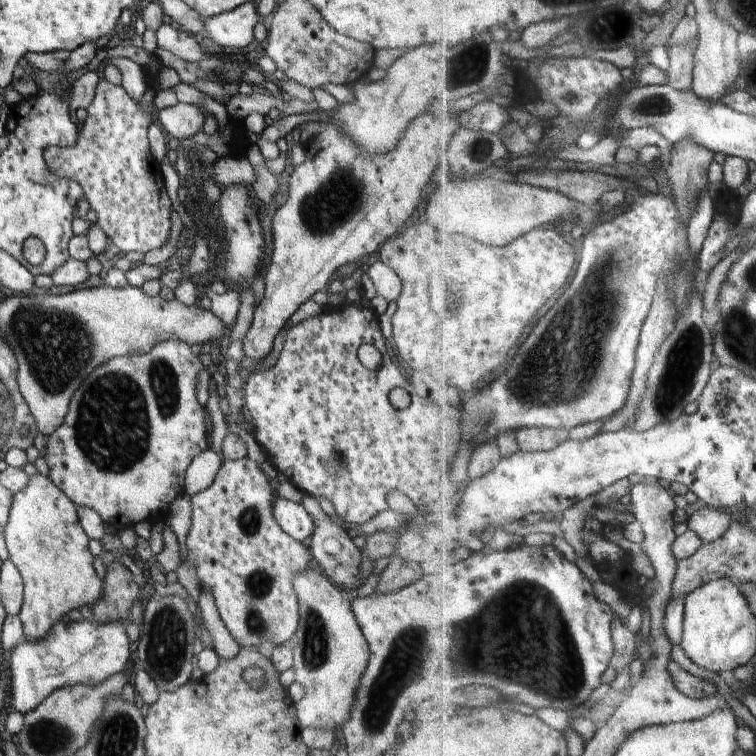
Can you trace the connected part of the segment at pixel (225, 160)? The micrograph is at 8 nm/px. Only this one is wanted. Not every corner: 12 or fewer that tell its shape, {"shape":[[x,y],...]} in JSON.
{"shape":[[244,157],[218,158],[214,182],[254,184],[256,172]]}

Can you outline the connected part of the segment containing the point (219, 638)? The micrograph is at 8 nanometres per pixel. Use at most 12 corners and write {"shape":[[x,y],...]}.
{"shape":[[202,587],[202,620],[220,660],[232,660],[241,648],[224,626],[214,596]]}

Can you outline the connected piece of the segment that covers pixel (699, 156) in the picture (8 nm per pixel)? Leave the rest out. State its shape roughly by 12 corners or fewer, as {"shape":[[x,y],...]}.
{"shape":[[678,142],[667,174],[680,224],[710,184],[712,148]]}

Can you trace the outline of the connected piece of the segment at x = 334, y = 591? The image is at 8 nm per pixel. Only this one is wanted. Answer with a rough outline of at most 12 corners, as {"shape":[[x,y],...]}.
{"shape":[[313,564],[292,578],[302,728],[342,726],[369,648],[340,590]]}

